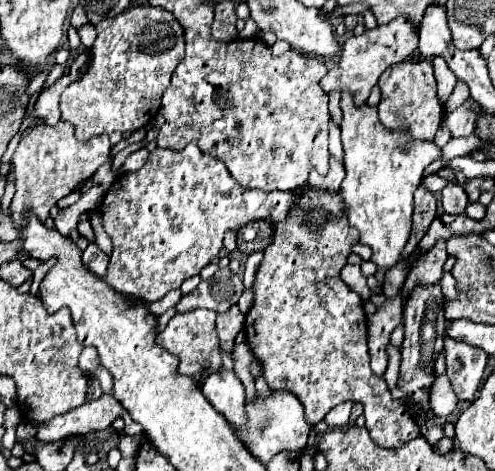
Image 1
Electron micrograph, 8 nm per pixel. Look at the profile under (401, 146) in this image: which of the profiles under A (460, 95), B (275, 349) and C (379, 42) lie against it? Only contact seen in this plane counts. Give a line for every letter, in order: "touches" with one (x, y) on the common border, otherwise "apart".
A: apart
B: touches (346, 218)
C: touches (353, 99)

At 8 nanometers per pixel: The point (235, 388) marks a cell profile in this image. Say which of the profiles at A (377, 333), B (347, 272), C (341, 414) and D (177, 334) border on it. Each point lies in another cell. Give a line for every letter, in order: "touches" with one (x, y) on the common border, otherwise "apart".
A: apart
B: apart
C: apart
D: touches (210, 375)

